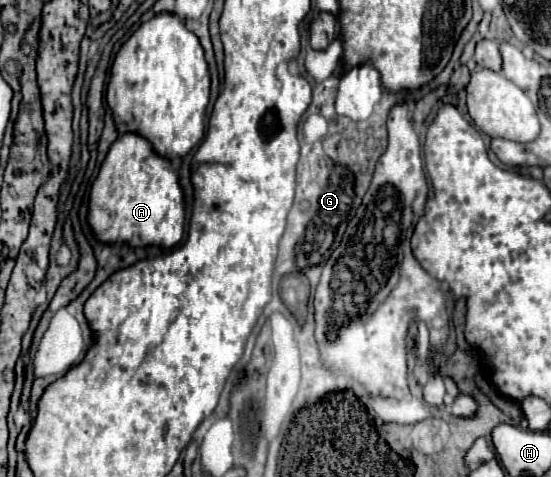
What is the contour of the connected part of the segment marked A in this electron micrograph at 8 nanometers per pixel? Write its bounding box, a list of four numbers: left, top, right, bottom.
[88,134,184,248]

